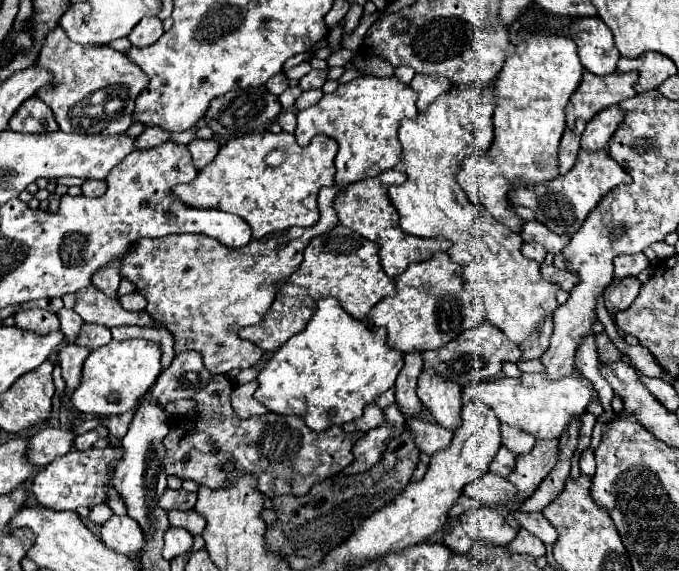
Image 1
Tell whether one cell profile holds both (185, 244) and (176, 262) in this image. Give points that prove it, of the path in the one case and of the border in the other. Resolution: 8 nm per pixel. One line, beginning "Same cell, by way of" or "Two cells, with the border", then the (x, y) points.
Same cell, by way of (177, 251)

